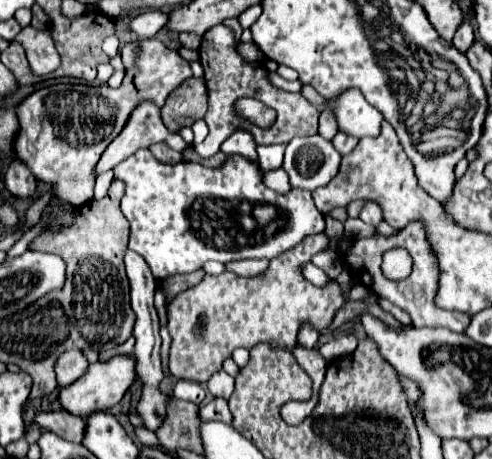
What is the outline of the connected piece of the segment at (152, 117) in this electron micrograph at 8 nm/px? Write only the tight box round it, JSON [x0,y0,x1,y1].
[95,102,187,176]

